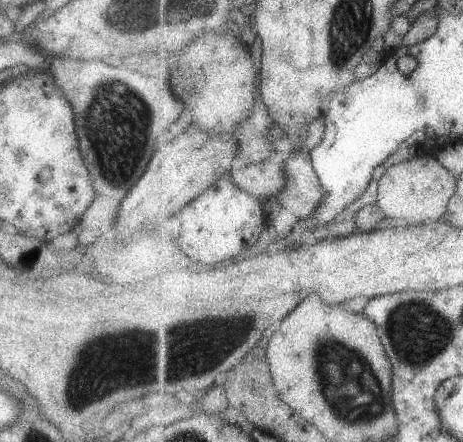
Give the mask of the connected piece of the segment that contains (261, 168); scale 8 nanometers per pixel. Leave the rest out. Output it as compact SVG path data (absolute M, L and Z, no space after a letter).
M278 158L245 165L231 170L229 174L238 187L262 199L277 196L286 183L284 162Z

